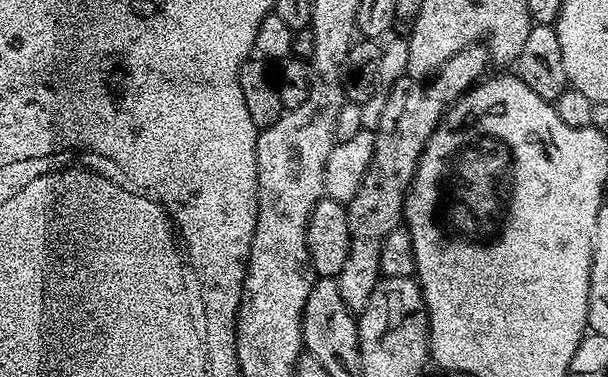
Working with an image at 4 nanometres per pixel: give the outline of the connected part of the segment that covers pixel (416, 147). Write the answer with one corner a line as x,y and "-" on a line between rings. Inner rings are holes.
475,42
462,52
450,56
446,64
436,71
427,80
417,80
407,76
400,78
390,88
390,96
386,96
386,104
382,108
382,120
378,120
378,128
375,130
376,147
374,156
370,160
370,168
354,196
346,203
348,211
348,223
350,224
350,252
346,256
346,264
342,264
342,272
336,275
338,292
342,292
342,300
354,312
359,312
366,308
370,300
370,292
381,280
380,257
382,256
382,244
390,232
401,229
404,220
404,198
408,195
408,186
412,183
412,177
416,171
416,165
420,159
420,153
424,150
428,137
434,132
436,125
445,117
444,109
448,105
455,103
461,94
472,89
477,82
485,77
484,69
490,66
490,55
487,46
482,42

